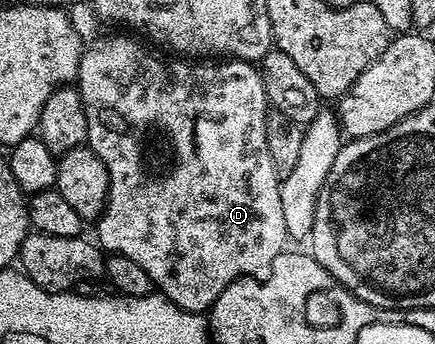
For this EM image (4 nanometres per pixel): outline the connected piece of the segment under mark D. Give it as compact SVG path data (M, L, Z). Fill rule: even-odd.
M101 35L90 40L81 54L81 66L75 82L75 88L81 94L83 107L87 111L88 148L93 149L99 159L103 159L109 172L109 201L104 213L95 222L96 240L100 248L110 254L118 253L127 255L127 259L135 259L135 263L147 271L154 286L171 303L192 313L204 314L232 281L238 281L240 277L269 277L275 259L287 249L281 183L275 171L275 163L271 163L271 151L267 151L267 115L271 106L265 97L260 68L254 62L221 59L216 63L194 63L189 59L173 59L177 61L169 61L164 65L161 61L149 58L140 40L129 37Z

